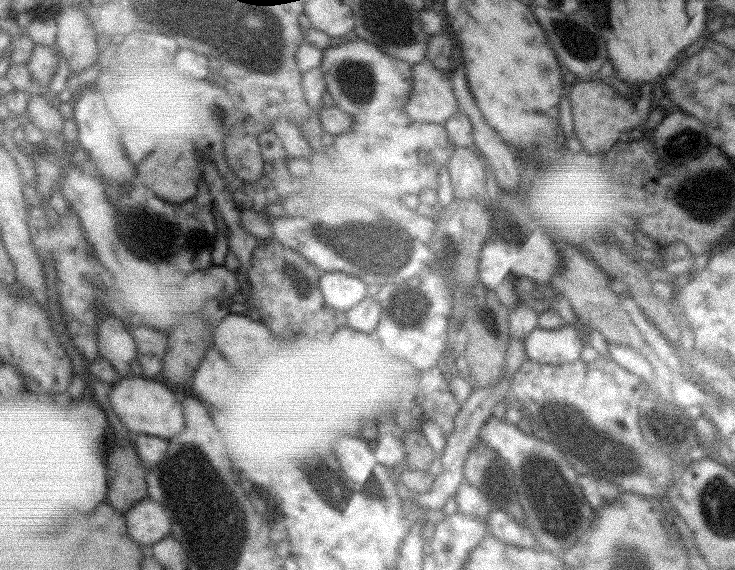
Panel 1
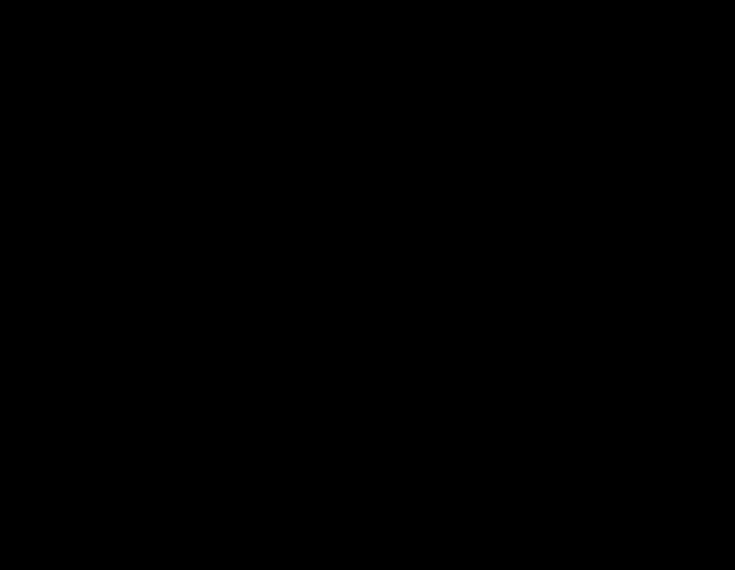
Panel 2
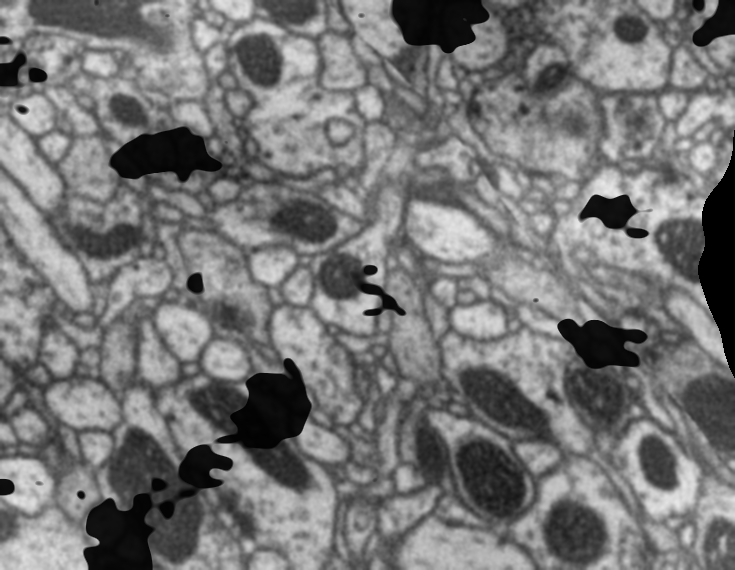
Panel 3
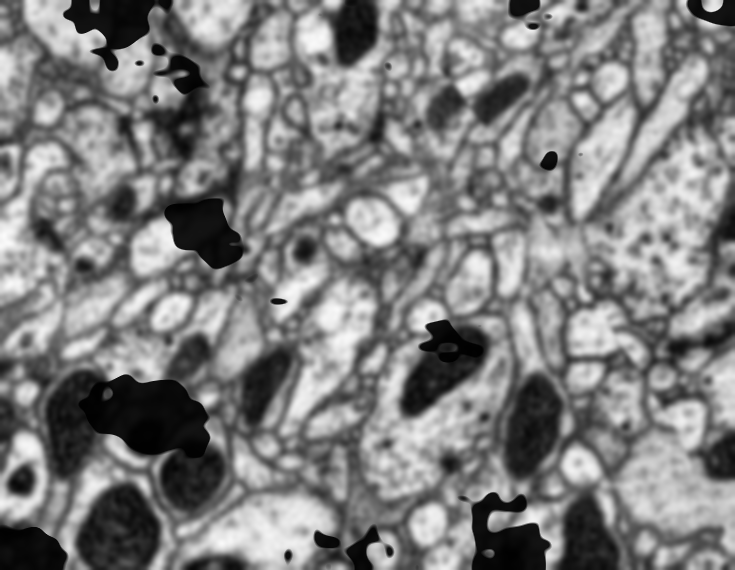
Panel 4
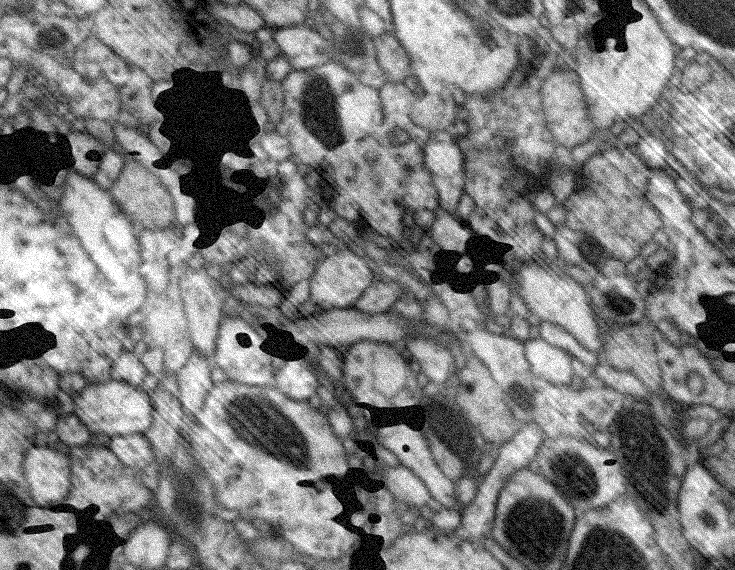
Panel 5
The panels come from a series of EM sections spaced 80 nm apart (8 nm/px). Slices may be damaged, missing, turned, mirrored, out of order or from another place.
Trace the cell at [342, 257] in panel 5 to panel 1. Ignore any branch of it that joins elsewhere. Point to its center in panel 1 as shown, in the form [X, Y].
[341, 291]

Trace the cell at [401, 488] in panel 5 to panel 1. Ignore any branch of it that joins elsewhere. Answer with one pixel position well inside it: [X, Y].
[354, 459]

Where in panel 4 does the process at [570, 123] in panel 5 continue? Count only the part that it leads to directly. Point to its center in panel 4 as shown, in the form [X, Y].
[127, 65]

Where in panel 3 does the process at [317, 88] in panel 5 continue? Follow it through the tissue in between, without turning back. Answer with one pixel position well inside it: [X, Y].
[281, 70]

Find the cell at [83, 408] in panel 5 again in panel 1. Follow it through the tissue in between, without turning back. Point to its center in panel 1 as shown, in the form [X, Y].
[146, 406]

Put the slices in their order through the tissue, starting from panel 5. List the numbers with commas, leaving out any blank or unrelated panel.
5, 4, 3, 1

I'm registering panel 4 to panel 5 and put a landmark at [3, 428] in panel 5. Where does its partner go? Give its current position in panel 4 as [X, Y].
[732, 369]

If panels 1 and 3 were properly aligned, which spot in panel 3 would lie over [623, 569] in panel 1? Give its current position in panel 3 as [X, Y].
[570, 536]

